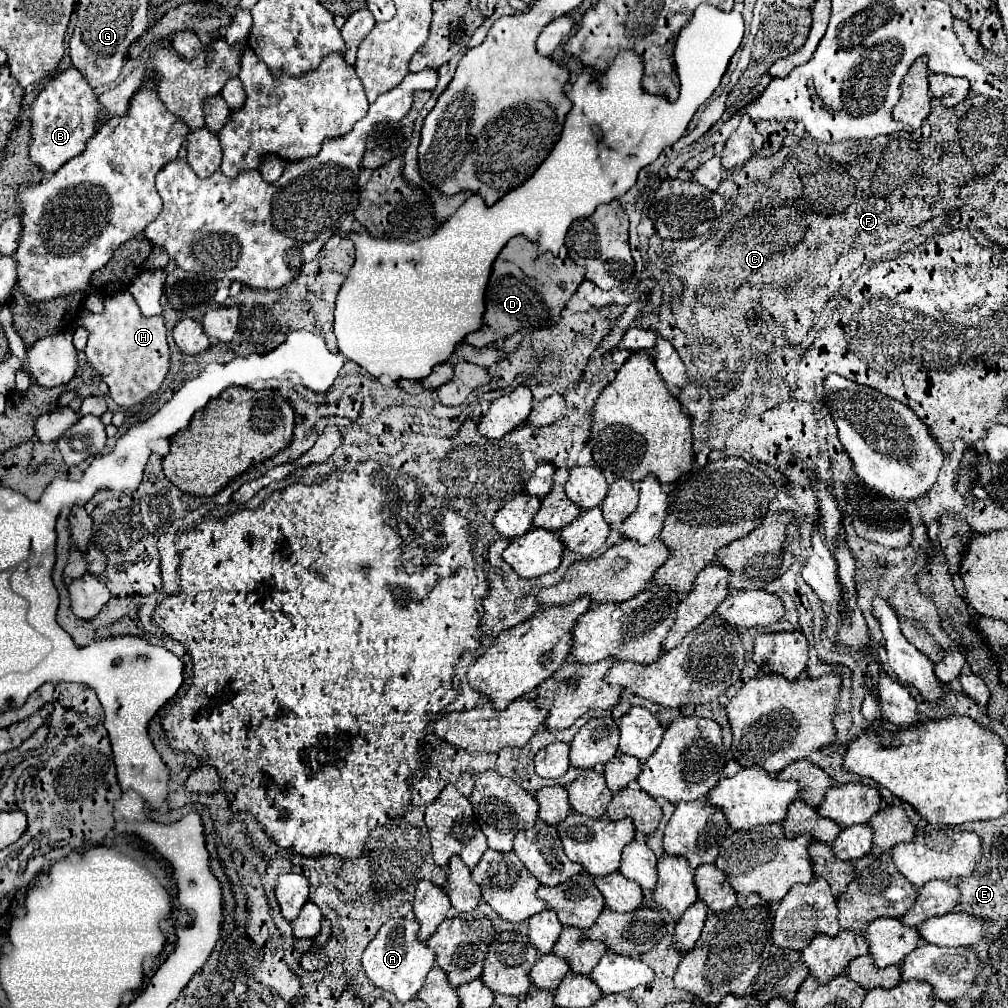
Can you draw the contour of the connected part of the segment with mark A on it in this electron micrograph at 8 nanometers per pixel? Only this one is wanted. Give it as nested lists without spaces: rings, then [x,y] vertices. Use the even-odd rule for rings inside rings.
[[[390,919],[380,927],[376,937],[368,943],[362,955],[362,967],[366,977],[376,987],[390,991],[396,995],[400,1003],[406,1003],[416,997],[422,981],[426,979],[428,971],[434,967],[434,953],[428,945],[418,941],[418,921],[414,919]]]

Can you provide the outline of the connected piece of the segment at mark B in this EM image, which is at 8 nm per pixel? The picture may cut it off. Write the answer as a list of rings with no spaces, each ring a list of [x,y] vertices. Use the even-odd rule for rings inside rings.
[[[76,67],[64,69],[56,79],[52,79],[32,103],[30,113],[30,159],[46,173],[56,173],[68,159],[84,151],[86,143],[98,127],[106,121],[100,117],[100,101],[88,81]]]

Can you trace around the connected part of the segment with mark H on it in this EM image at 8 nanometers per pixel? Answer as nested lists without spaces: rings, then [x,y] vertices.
[[[120,291],[112,297],[108,297],[106,301],[106,309],[100,315],[88,313],[80,325],[86,327],[90,331],[88,337],[88,345],[84,349],[90,365],[100,373],[102,381],[110,387],[110,397],[124,409],[130,409],[138,403],[142,403],[146,397],[150,397],[152,393],[156,393],[162,387],[162,381],[166,379],[168,371],[170,371],[170,347],[166,341],[166,327],[164,327],[164,319],[162,317],[144,317],[140,315],[140,309],[132,297],[130,291]]]

